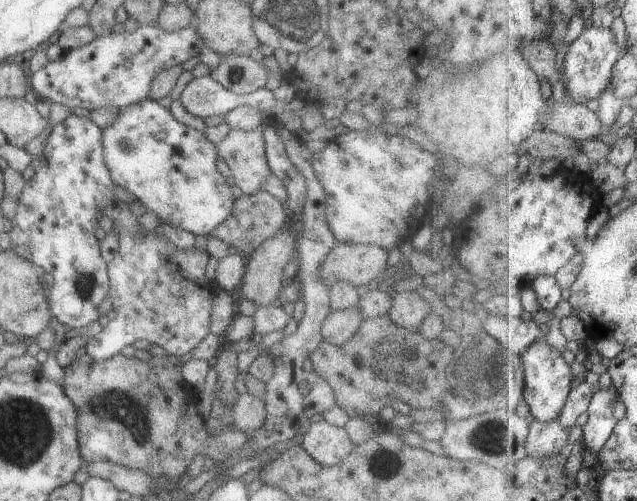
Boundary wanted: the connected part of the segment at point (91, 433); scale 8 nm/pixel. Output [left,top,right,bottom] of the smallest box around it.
[61,353,249,483]

